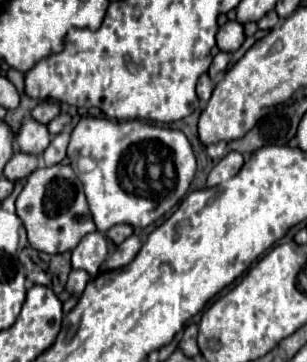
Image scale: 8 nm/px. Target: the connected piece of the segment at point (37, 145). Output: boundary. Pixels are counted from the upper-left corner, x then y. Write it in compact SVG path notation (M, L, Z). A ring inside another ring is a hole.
M27 118L21 126L21 130L17 132L17 144L19 144L19 150L25 152L25 154L43 154L45 148L49 146L51 142L51 134L47 132L47 126L45 124L39 124L37 120L33 118Z

